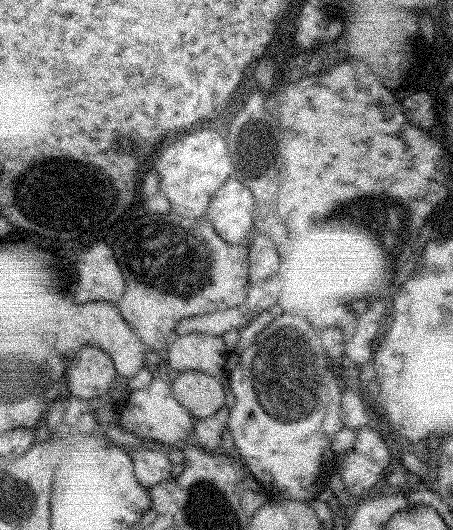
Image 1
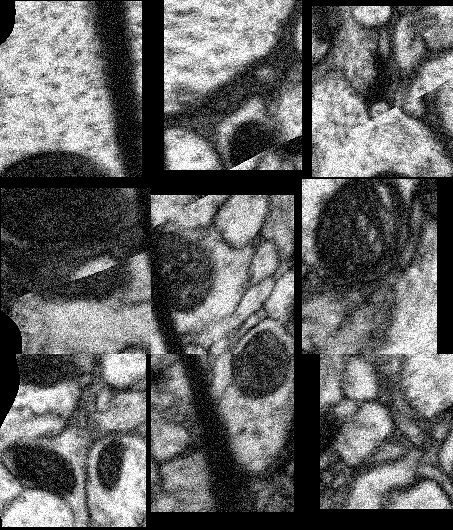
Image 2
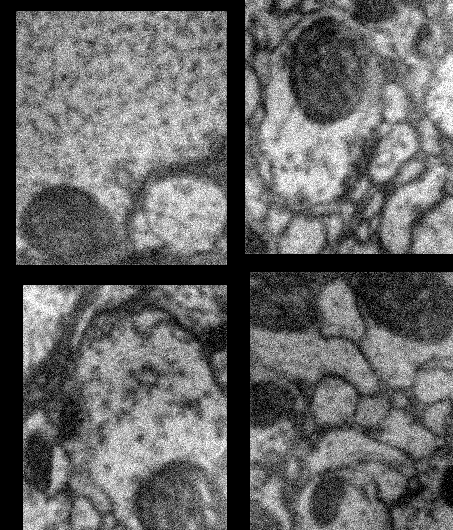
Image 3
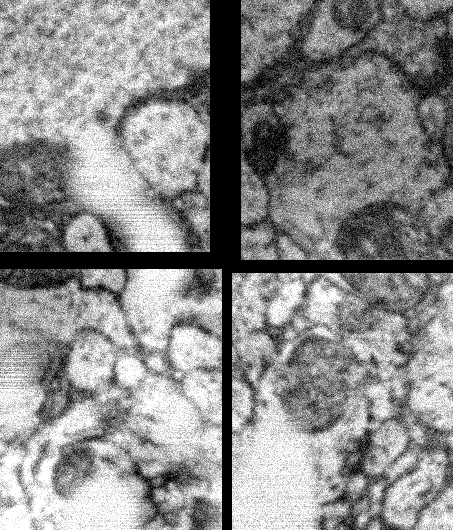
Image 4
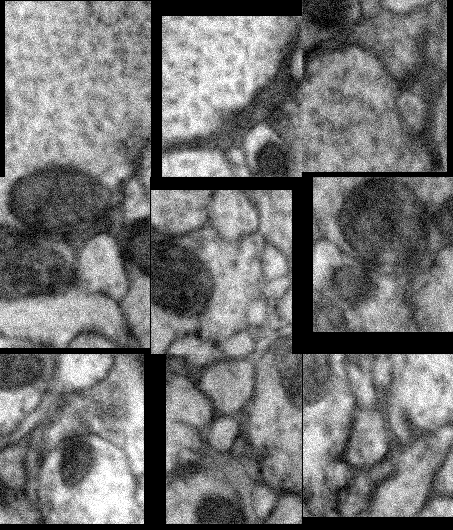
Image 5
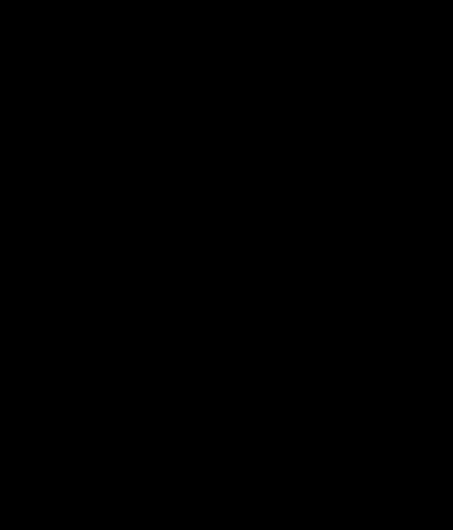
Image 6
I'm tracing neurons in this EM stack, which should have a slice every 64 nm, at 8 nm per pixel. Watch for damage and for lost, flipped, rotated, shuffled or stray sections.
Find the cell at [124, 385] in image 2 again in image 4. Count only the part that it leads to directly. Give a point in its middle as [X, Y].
[92, 358]

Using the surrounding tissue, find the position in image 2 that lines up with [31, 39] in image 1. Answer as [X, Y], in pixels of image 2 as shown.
[69, 33]

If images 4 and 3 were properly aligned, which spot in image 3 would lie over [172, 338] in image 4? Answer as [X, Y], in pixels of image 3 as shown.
[418, 378]

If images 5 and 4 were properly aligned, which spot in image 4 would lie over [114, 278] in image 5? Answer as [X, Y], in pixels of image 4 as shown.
[113, 274]

